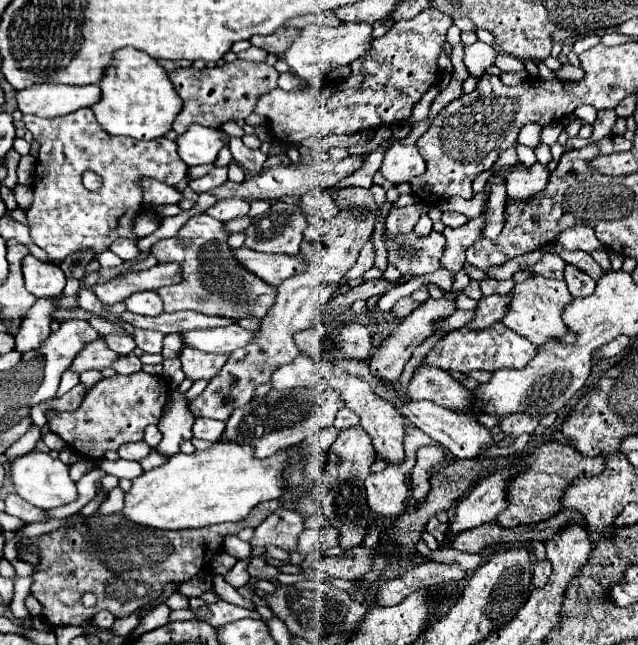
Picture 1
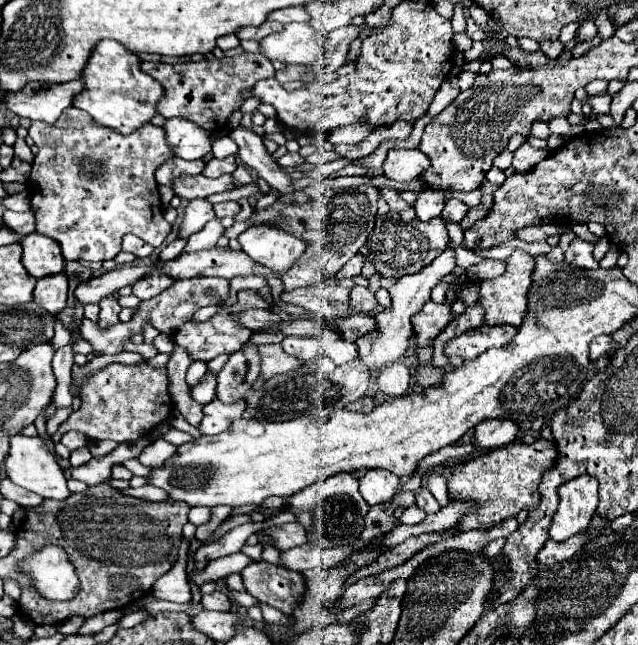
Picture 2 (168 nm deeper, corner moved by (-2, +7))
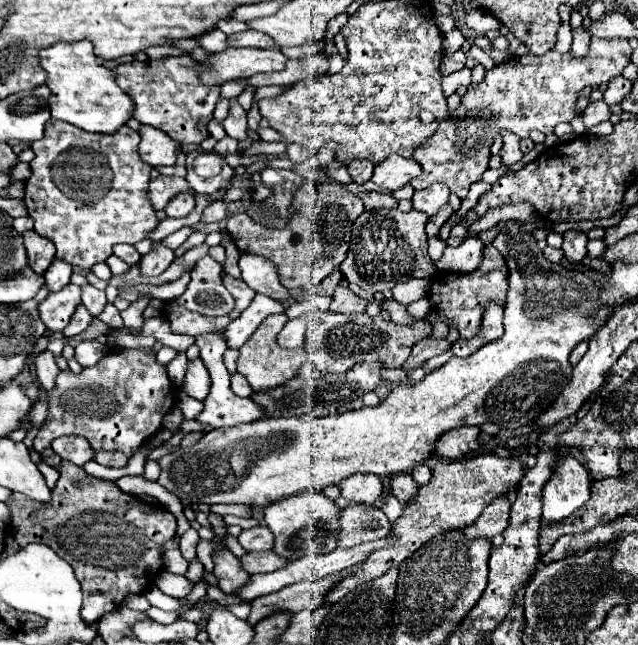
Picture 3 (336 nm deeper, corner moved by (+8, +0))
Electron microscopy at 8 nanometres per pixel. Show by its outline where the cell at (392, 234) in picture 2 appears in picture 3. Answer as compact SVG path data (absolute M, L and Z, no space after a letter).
M376 210L364 212L364 216L356 218L352 226L352 248L344 264L340 264L340 272L352 284L358 284L366 292L388 292L398 282L410 278L432 278L436 274L434 264L428 258L428 236L426 236L428 216L410 210Z

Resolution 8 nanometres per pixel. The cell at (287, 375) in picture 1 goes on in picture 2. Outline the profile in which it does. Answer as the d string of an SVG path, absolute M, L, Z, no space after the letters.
M288 335L282 341L282 347L286 353L294 357L302 357L304 361L312 361L320 353L320 345L314 337L302 337L302 335Z

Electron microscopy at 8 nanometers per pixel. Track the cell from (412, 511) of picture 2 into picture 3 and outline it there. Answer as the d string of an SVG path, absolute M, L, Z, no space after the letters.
M388 496L382 508L384 508L384 514L388 516L388 520L392 520L392 524L394 524L398 518L402 518L402 514L404 514L404 506L402 506L394 496Z

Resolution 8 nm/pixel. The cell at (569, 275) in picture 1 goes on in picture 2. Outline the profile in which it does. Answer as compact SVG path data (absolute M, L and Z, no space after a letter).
M576 237L566 249L566 263L574 267L582 267L582 269L596 269L598 261L592 257L592 251L594 251L592 243Z

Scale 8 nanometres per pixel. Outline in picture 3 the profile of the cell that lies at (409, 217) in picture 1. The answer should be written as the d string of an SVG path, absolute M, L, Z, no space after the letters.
M362 192L358 194L364 200L366 210L380 210L380 208L396 208L398 202L388 192Z

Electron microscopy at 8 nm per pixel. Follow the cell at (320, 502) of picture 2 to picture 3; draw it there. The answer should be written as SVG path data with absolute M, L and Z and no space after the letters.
M322 492L296 494L264 508L264 520L276 538L274 550L276 554L288 560L298 560L308 554L326 554L336 550L340 536L340 514L342 508Z

